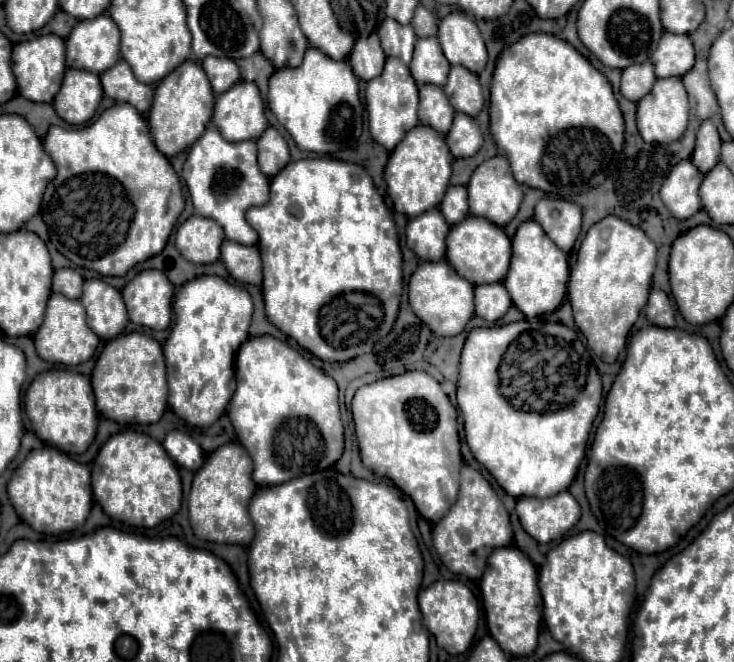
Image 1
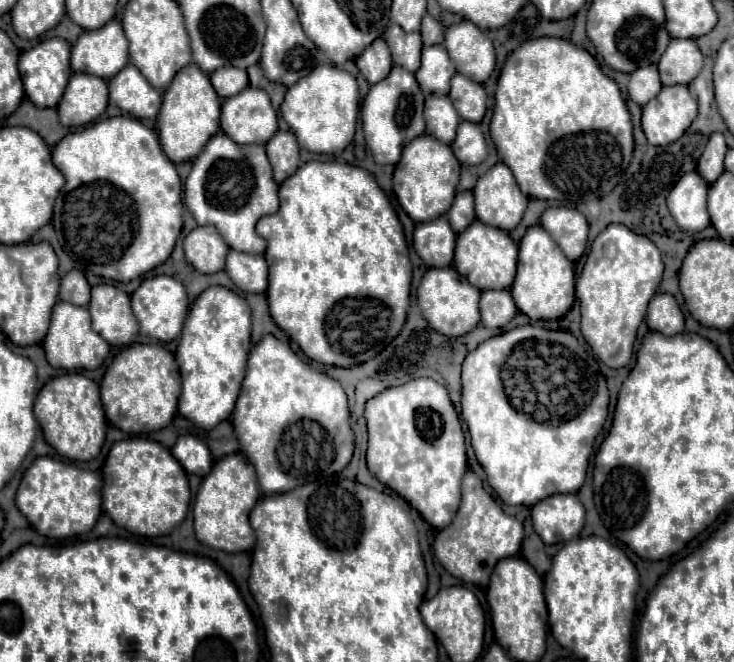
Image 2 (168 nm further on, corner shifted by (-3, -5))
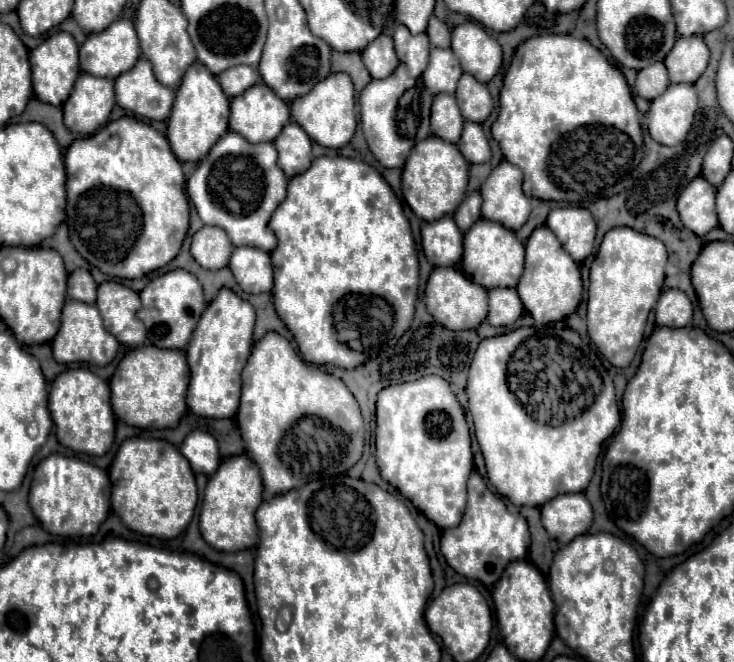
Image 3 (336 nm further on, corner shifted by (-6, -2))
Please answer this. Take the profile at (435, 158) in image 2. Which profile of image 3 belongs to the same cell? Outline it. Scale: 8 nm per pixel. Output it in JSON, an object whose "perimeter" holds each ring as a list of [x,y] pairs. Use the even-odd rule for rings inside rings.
{"perimeter":[[[428,136],[416,144],[404,164],[402,194],[412,212],[422,220],[438,220],[440,216],[452,216],[460,206],[468,186],[468,162],[460,156],[456,144],[448,144],[438,136]]]}

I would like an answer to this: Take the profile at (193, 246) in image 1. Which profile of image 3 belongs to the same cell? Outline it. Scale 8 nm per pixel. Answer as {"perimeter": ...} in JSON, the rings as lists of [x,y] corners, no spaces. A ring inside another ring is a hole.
{"perimeter":[[[204,226],[192,236],[190,252],[202,268],[220,270],[220,268],[228,266],[232,248],[234,246],[222,228]]]}

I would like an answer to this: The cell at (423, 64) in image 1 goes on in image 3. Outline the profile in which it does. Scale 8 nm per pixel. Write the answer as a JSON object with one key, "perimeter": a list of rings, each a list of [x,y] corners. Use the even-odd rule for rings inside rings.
{"perimeter":[[[432,48],[430,64],[428,64],[426,72],[422,74],[424,86],[432,94],[440,94],[440,92],[454,94],[460,76],[462,76],[462,68],[460,68],[458,58],[452,54],[452,50],[450,48]]]}

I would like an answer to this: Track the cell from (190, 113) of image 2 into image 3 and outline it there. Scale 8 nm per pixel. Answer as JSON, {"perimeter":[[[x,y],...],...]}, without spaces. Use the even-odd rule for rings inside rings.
{"perimeter":[[[194,62],[182,78],[182,84],[176,92],[172,114],[168,118],[168,142],[172,152],[180,162],[200,162],[216,144],[216,140],[228,132],[230,100],[224,96],[216,76],[204,68],[204,64]]]}

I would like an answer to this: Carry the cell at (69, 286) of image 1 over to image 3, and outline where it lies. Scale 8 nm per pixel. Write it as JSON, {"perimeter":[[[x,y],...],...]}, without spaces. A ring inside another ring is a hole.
{"perimeter":[[[84,268],[74,270],[68,278],[68,298],[72,298],[72,300],[94,304],[96,302],[96,288],[98,288],[98,284],[94,282],[92,274]]]}

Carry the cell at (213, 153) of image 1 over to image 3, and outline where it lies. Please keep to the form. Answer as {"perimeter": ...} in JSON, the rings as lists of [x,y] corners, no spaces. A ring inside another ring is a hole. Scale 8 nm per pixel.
{"perimeter":[[[228,130],[200,162],[198,170],[188,180],[188,196],[194,202],[198,216],[208,226],[224,228],[234,246],[254,246],[272,252],[276,236],[268,228],[272,212],[286,198],[288,178],[278,166],[276,148],[272,142],[252,144],[240,134]],[[256,150],[256,172],[254,172]]]}

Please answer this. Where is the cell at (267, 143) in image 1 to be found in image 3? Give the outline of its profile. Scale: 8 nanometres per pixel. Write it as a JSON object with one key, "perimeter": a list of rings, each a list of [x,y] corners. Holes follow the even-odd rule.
{"perimeter":[[[290,122],[284,126],[280,136],[274,140],[278,150],[278,164],[288,178],[306,172],[312,164],[312,140],[300,128],[300,124]]]}

